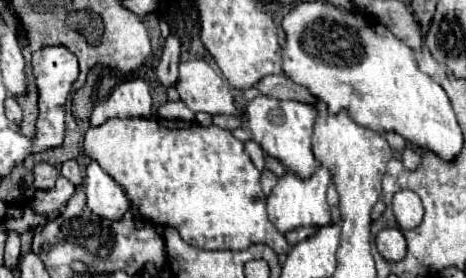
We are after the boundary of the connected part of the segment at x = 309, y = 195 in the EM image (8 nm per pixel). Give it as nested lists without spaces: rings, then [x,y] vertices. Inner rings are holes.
[[[319,167],[313,173],[313,177],[309,177],[309,179],[299,179],[293,173],[287,173],[287,175],[279,177],[271,195],[267,197],[267,217],[277,227],[277,231],[285,235],[285,233],[289,233],[293,229],[299,229],[299,227],[327,225],[331,221],[329,203],[327,203],[327,197],[325,197],[329,181],[331,181],[331,173],[325,167]]]

